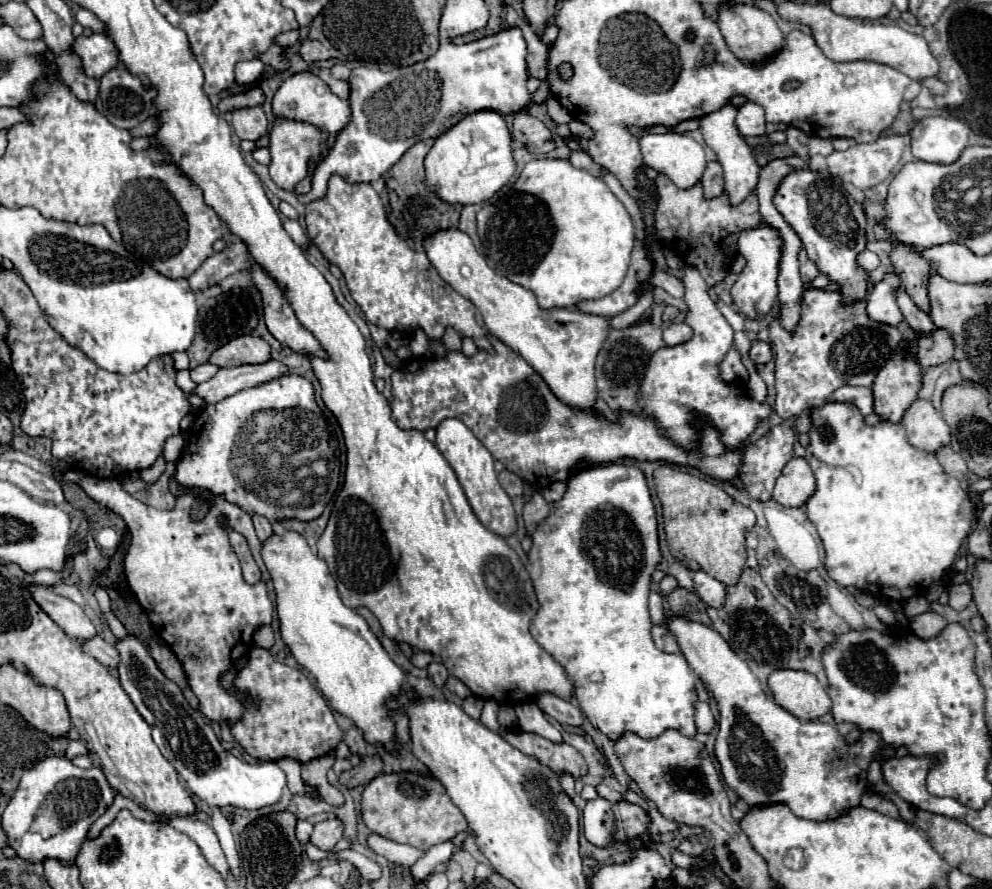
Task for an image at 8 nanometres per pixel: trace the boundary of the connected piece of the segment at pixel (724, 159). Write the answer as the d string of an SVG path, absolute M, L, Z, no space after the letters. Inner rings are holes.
M724 104L722 108L706 114L700 118L700 130L704 134L706 144L718 154L718 162L724 168L724 182L726 182L726 194L730 196L732 204L740 204L758 184L758 172L760 166L756 164L750 146L744 142L744 138L740 136L736 124L736 108L732 104Z

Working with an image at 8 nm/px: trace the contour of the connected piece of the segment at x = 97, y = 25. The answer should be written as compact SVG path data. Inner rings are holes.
M80 8L80 10L76 12L76 22L80 22L84 28L92 28L94 32L102 32L102 34L104 34L104 24L102 24L90 10Z

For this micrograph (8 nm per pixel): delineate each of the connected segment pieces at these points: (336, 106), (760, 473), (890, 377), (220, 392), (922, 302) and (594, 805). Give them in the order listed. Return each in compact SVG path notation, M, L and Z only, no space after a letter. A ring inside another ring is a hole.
M298 72L298 74L294 74L282 82L282 86L276 90L276 94L272 98L272 112L276 118L300 120L300 122L308 122L308 124L314 124L314 126L326 130L328 132L328 140L326 140L328 150L334 146L338 132L350 122L348 100L340 100L328 88L328 84L324 80L320 80L318 76L314 76L310 72Z
M786 424L770 428L766 436L748 444L740 482L750 496L760 502L772 498L776 478L780 476L784 464L794 456L792 446L794 430Z
M900 344L898 352L878 370L872 384L874 410L882 420L902 420L906 408L916 400L922 388L922 372L916 354L906 354L904 344Z
M276 360L258 364L258 366L220 368L216 376L212 376L206 382L200 382L194 388L194 394L200 396L206 404L216 404L222 398L226 398L226 396L230 396L230 394L234 394L238 390L258 386L258 384L274 380L274 378L278 378L282 374L288 374L288 370L286 370L284 364L280 364Z
M892 240L890 260L894 264L894 272L900 276L904 290L912 296L914 304L928 312L928 278L930 278L930 262L910 244L902 244Z
M596 798L588 801L582 810L584 835L598 848L606 848L610 842L614 842L616 820L612 806L614 804L610 800Z

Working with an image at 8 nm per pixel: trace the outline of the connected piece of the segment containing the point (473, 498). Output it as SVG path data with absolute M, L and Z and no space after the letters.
M446 418L436 428L436 446L442 452L442 456L448 460L452 470L456 472L458 482L462 484L464 494L468 496L468 502L470 502L474 514L478 516L478 520L482 524L486 522L488 530L492 530L504 538L514 534L516 532L516 514L514 514L508 494L502 490L502 486L496 478L494 458L484 448L484 444L462 422L458 422L458 418Z

